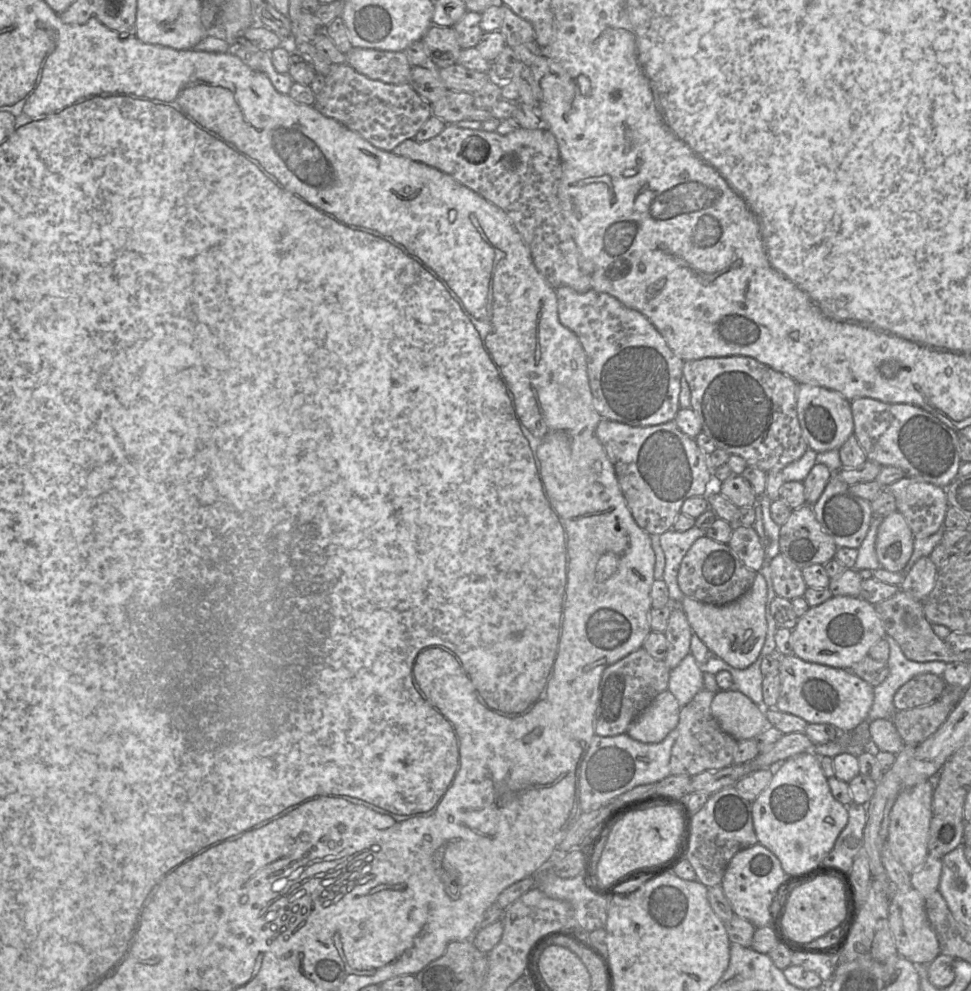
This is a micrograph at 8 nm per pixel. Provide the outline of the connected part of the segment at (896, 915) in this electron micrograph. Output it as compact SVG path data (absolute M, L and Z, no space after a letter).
M891 886L891 898L889 904L889 926L894 938L897 952L900 956L912 963L929 964L941 952L939 942L926 913L926 899L913 887L907 892L893 891Z

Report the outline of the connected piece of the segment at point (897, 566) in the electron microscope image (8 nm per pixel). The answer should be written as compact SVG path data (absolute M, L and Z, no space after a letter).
M894 511L883 517L875 541L880 568L903 573L913 549L914 536L904 516Z

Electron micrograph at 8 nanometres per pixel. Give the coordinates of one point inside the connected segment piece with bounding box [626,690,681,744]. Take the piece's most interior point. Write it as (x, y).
(661, 717)

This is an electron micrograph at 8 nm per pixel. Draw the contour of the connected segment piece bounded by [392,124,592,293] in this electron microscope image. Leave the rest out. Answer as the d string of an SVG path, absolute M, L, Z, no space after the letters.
M446 124L436 137L423 142L405 140L392 152L450 176L503 210L528 246L536 269L552 287L566 286L578 293L592 289L592 280L582 268L572 229L562 213L559 201L562 161L558 143L550 130L545 127L519 127L507 135L500 135L496 131L487 132Z

